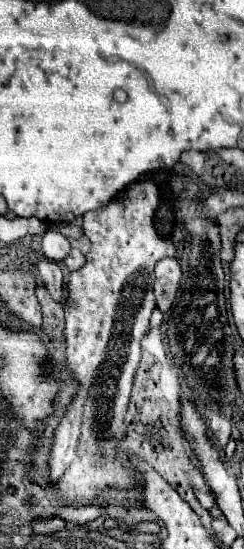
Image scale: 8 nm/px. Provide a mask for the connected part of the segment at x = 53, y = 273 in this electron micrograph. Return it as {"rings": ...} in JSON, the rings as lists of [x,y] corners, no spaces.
{"rings":[[[42,260],[38,264],[38,276],[42,278],[54,302],[58,302],[60,306],[66,306],[68,298],[64,296],[64,288],[62,288],[62,268],[52,260]]]}

